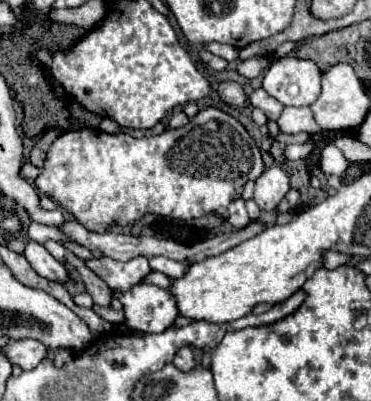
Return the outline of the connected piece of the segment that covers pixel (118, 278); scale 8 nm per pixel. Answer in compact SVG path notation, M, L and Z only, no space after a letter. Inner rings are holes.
M101 257L87 261L87 267L91 267L91 271L95 271L113 291L127 291L137 285L147 273L151 273L147 257L135 257L125 263Z

